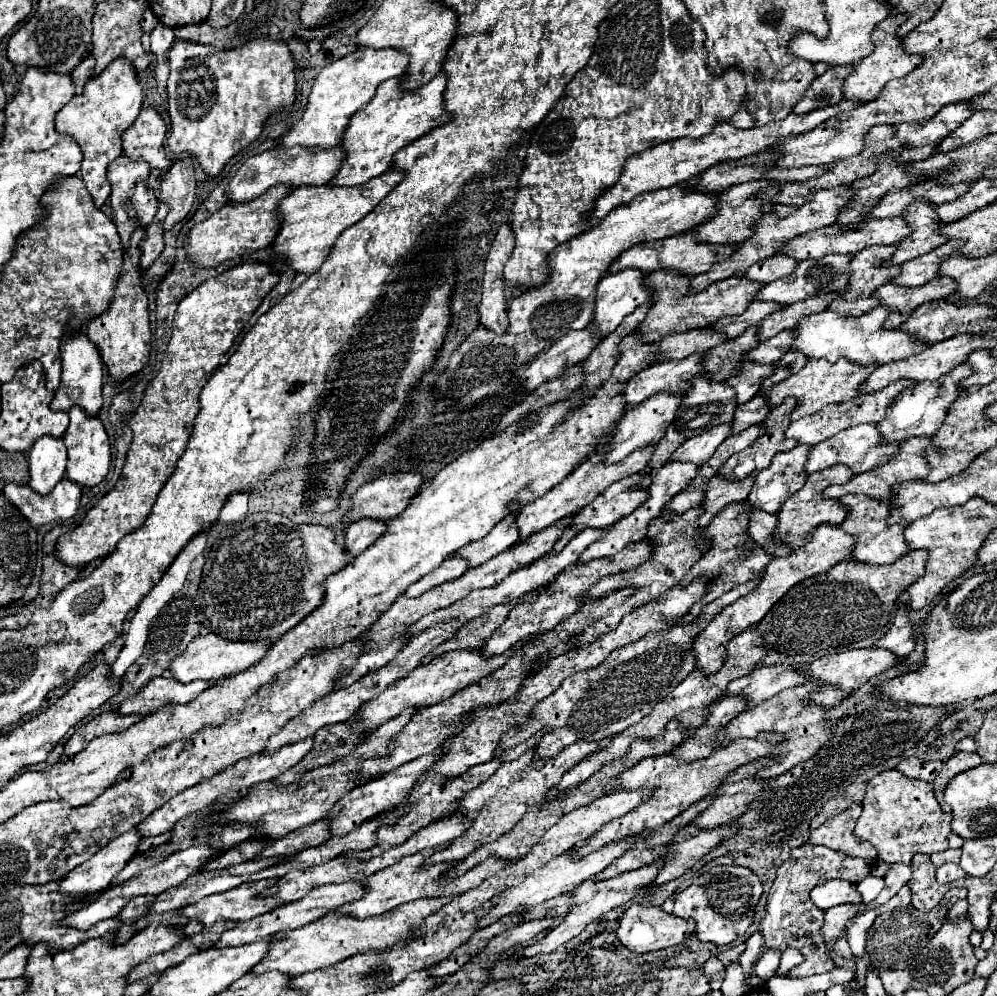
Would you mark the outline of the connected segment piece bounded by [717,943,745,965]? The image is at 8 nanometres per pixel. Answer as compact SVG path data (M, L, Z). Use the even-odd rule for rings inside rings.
M739 943L739 945L733 945L733 947L727 949L727 951L721 951L717 957L723 961L723 965L729 965L729 963L733 963L733 961L739 959L739 955L743 953L743 949L745 949L745 945Z

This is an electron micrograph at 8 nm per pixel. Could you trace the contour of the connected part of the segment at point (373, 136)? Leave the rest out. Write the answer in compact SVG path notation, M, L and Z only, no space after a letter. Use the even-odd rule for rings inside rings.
M439 73L435 79L425 83L417 91L403 91L399 87L401 77L389 79L377 87L375 97L367 105L367 109L357 111L341 139L341 149L345 151L345 157L335 179L331 179L329 187L343 187L343 185L363 185L369 179L385 173L391 167L391 157L405 145L409 145L413 139L425 135L437 125L443 125L449 115L443 109L443 91L447 85L447 79L443 73Z

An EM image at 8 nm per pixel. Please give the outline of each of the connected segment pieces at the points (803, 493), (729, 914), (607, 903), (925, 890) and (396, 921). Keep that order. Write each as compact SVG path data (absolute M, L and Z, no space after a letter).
M833 465L833 467L827 467L823 471L815 471L807 477L805 485L795 493L791 495L783 505L781 509L775 513L777 515L777 525L773 529L773 535L771 539L775 543L781 543L789 549L795 549L799 547L803 541L809 539L809 533L815 529L815 525L821 525L821 523L829 523L829 525L839 525L843 519L845 519L845 509L843 505L837 501L837 499L823 499L821 497L821 491L833 483L847 483L847 479L851 479L853 473L843 467L843 465Z
M717 865L705 871L703 875L699 875L687 889L677 893L673 913L677 917L695 919L695 937L699 941L727 945L737 937L745 935L747 927L753 921L753 911L761 893L763 893L763 885L751 869Z
M651 863L651 865L645 865L641 869L635 869L635 871L627 871L627 873L621 873L613 879L605 879L605 881L587 881L583 883L581 887L577 887L573 893L571 893L571 905L569 905L569 911L557 919L557 923L547 931L547 935L539 941L535 941L533 945L529 947L521 947L515 951L515 957L533 957L533 955L539 955L539 953L551 953L555 951L559 945L567 943L569 939L573 939L575 935L579 935L593 919L599 919L603 913L611 911L613 907L619 907L627 901L631 901L637 893L647 893L643 887L653 883L655 877L657 877L657 871L659 871L661 863Z
M917 853L913 857L911 869L913 869L913 875L907 883L913 893L911 905L919 911L929 911L941 901L943 893L947 891L947 885L937 883L935 865L931 863L929 855L925 855L925 853Z
M437 897L437 899L419 899L413 903L405 903L397 909L391 909L377 917L367 919L351 919L345 915L327 913L325 917L307 923L299 929L285 929L275 935L275 939L269 943L267 955L249 971L253 975L263 975L267 971L279 971L289 977L315 971L319 967L327 967L337 963L339 959L347 959L359 951L379 949L379 947L391 947L397 941L405 939L409 933L409 927L415 927L415 923L421 923L429 911L437 911L443 907L443 903L449 903L453 897Z

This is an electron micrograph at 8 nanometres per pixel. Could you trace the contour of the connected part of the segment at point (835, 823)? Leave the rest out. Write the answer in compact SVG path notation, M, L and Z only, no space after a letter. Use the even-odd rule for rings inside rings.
M851 803L845 811L827 819L821 827L813 829L807 843L825 845L833 851L841 851L849 857L861 857L861 859L867 859L871 863L877 861L875 847L871 847L871 843L867 843L867 841L853 837L853 825L855 825L859 815L861 815L861 805Z

